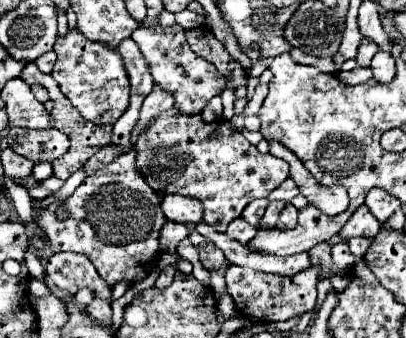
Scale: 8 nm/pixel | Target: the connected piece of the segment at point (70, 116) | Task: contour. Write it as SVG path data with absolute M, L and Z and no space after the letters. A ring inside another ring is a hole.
M47 76L47 90L49 90L49 96L51 100L55 102L55 120L51 120L51 126L65 132L67 138L71 140L71 148L67 150L67 154L63 154L59 160L53 162L53 176L59 178L59 180L67 180L73 172L77 172L87 158L91 158L101 146L109 144L111 142L111 126L95 126L91 122L87 122L85 118L81 118L81 114L71 106L71 102L61 94L59 86L55 84L55 80L51 76ZM59 104L63 104L63 110L57 110Z

